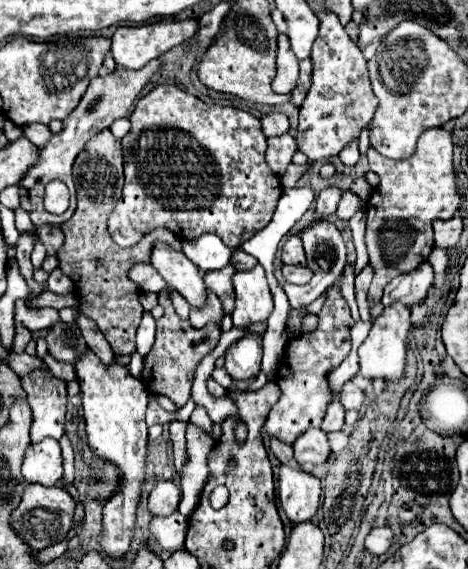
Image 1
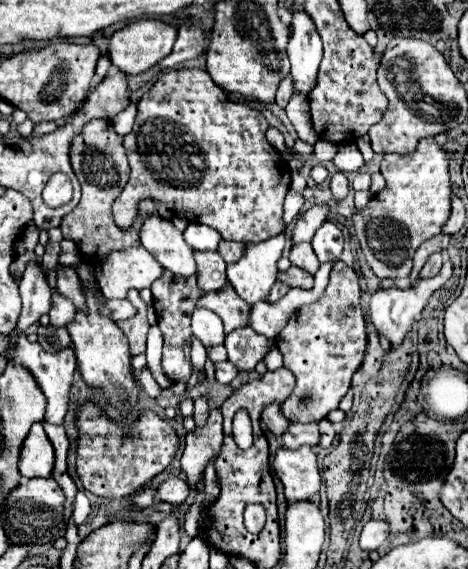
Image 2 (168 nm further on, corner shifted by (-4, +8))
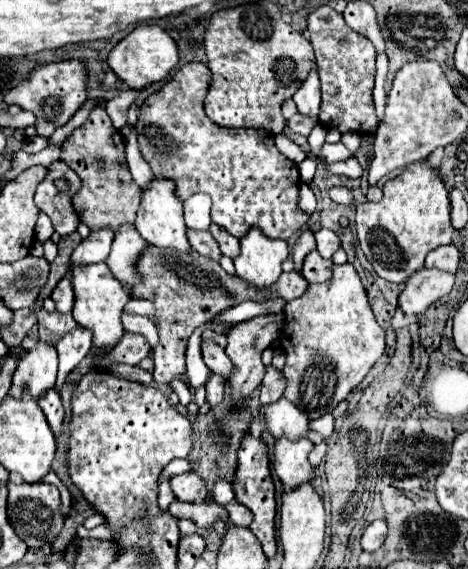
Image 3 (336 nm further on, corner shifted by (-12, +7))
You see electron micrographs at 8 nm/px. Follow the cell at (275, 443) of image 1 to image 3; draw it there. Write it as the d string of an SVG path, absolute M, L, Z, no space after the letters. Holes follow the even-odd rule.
M274 365L266 367L266 375L262 379L262 393L260 393L260 403L274 403L278 397L282 397L286 387L286 377L282 375L280 369Z

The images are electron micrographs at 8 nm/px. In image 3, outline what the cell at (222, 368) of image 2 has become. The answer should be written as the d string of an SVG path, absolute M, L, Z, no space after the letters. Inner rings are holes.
M202 341L202 357L204 363L212 373L218 373L222 377L230 377L232 373L232 361L224 353L224 349L216 341Z

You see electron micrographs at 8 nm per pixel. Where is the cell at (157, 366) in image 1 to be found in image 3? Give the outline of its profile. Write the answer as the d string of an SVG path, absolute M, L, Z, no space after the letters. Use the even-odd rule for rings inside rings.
M148 245L148 249L140 253L140 261L136 261L136 265L136 269L140 269L142 283L134 285L130 293L134 299L150 299L156 307L154 323L158 329L158 345L152 349L152 353L156 363L154 381L158 385L168 385L172 379L186 375L186 341L196 327L248 299L266 301L280 297L284 301L292 301L300 297L308 285L308 281L300 273L292 271L282 273L276 285L270 285L268 289L248 289L248 285L244 285L240 277L228 275L218 261L210 261L194 249L190 249L188 253L176 253L176 249L156 249L156 245Z

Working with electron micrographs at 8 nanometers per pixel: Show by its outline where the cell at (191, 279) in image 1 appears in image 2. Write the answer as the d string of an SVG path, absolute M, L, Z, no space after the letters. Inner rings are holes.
M146 218L140 240L162 268L176 276L196 276L194 250L184 242L182 232L176 232L170 220Z

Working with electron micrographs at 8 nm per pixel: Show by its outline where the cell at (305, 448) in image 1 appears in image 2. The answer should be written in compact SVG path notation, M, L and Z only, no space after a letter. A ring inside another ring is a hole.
M294 422L288 426L286 434L282 436L282 442L286 448L300 448L304 444L308 446L318 446L320 444L320 430L318 430L318 424L312 422L312 424L300 424L300 422Z

